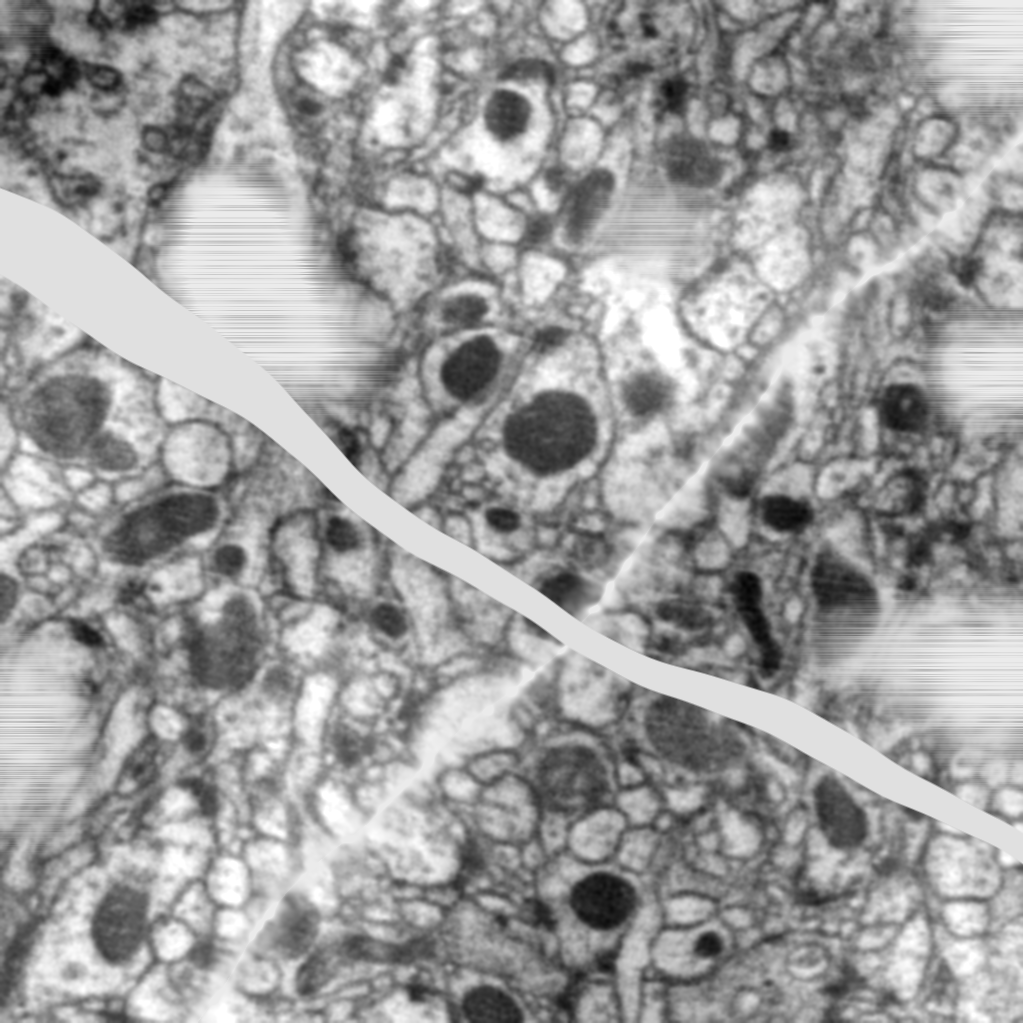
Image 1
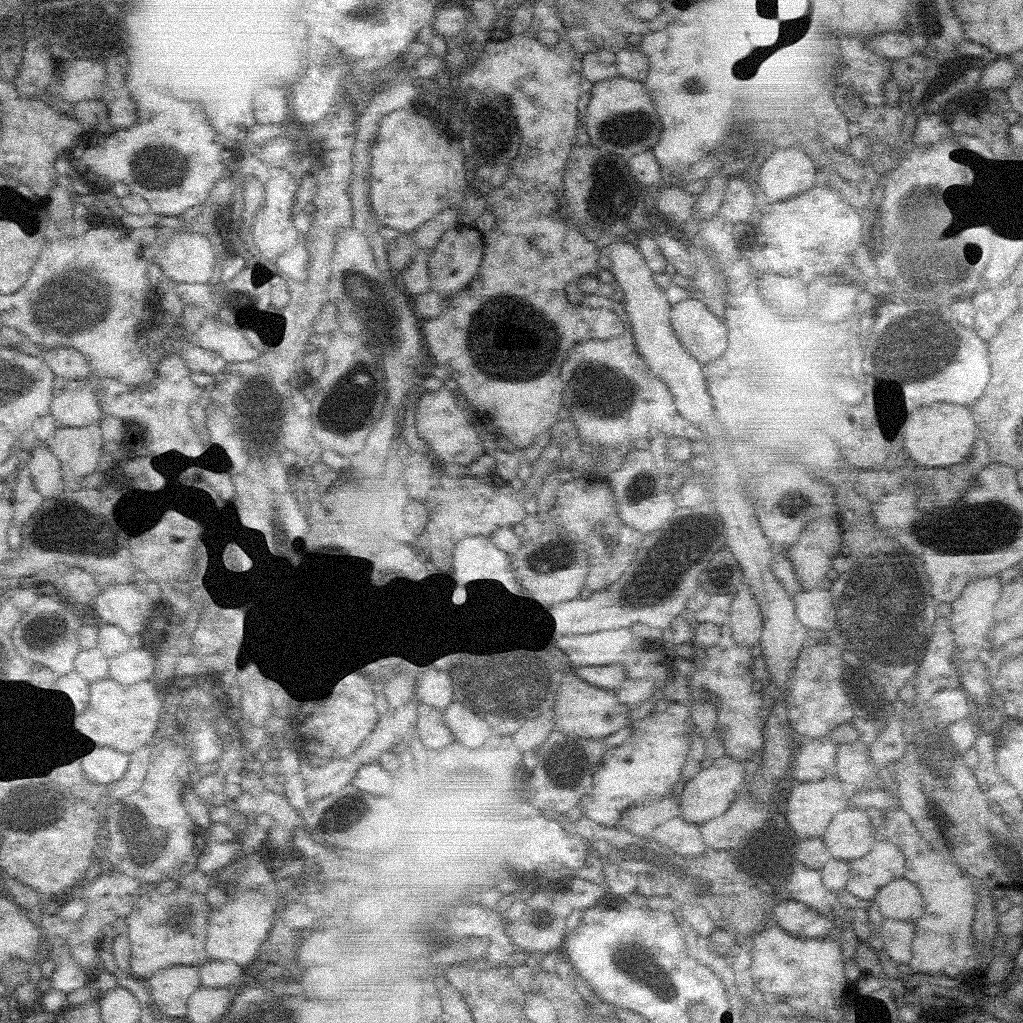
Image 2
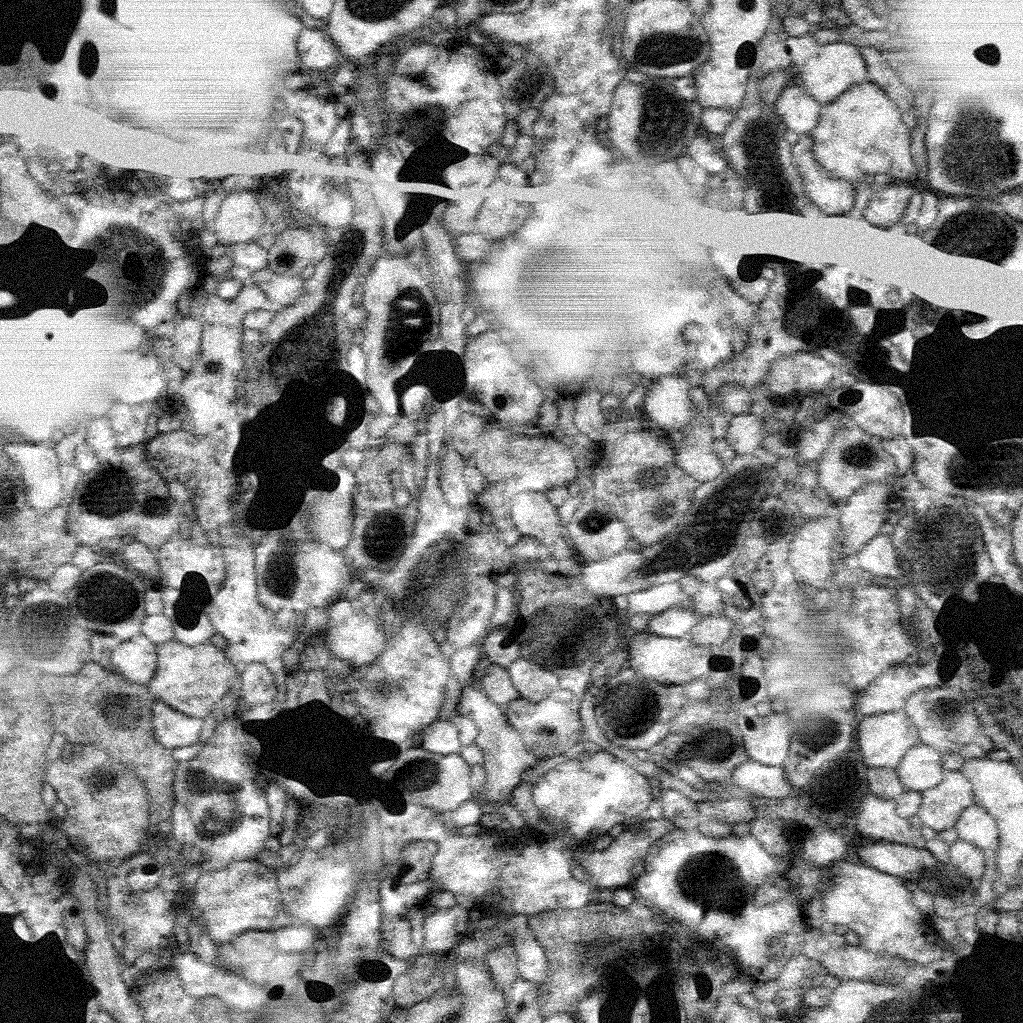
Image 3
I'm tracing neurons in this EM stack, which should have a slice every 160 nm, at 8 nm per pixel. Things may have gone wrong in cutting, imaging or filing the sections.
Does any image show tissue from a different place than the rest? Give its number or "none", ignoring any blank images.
none

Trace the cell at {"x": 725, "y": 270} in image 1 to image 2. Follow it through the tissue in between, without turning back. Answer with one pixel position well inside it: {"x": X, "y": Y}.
{"x": 456, "y": 261}

